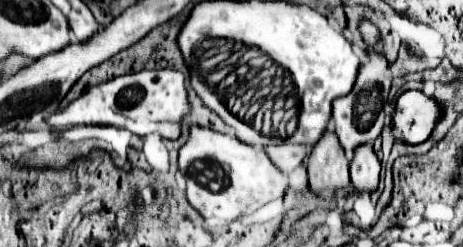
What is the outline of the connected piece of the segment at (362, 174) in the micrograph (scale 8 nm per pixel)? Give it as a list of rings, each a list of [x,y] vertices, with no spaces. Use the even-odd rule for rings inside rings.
[[[361,147],[351,163],[351,183],[355,193],[375,193],[379,185],[379,159],[371,147]]]

